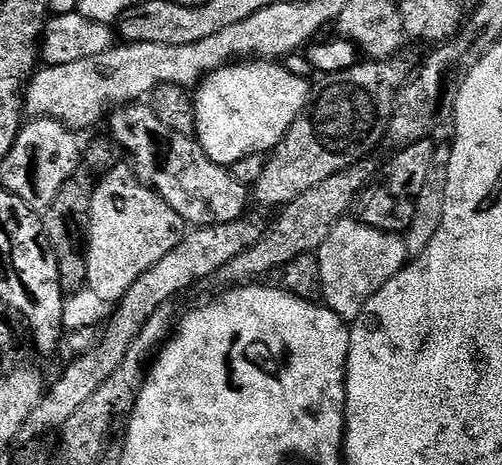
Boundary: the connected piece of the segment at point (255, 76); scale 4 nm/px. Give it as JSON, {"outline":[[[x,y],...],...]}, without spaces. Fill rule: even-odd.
{"outline":[[[237,60],[228,66],[222,66],[213,74],[205,75],[196,87],[192,99],[194,120],[196,122],[195,138],[203,152],[213,162],[226,168],[232,168],[237,161],[252,154],[264,155],[264,150],[272,151],[280,146],[285,133],[295,124],[295,120],[305,111],[311,101],[311,86],[300,74],[292,74],[284,65],[273,60]]]}

